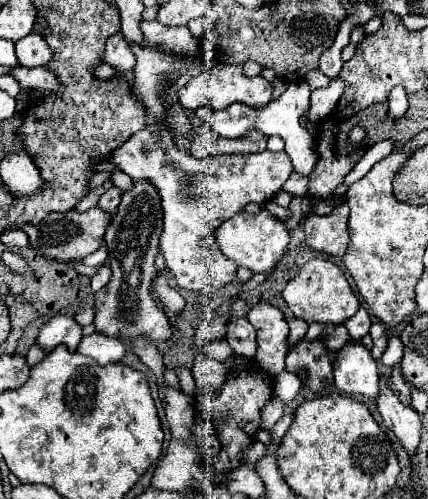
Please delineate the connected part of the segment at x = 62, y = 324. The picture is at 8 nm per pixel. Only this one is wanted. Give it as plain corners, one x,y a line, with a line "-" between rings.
55,316
39,332
37,344
43,352
51,352
55,346
63,344
69,352
75,352
81,342
81,326
73,316

